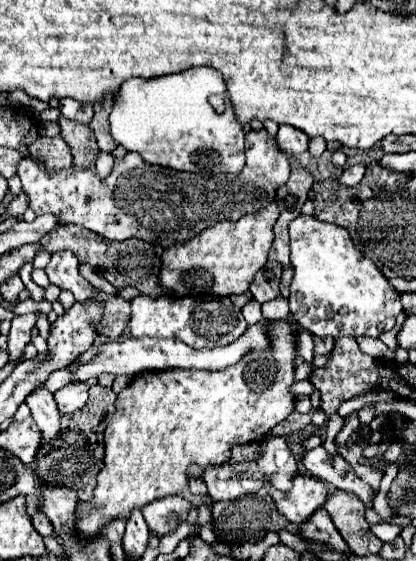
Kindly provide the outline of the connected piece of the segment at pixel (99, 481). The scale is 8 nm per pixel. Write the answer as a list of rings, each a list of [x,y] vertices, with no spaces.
[[[282,320],[280,322],[280,328],[276,328],[276,344],[272,344],[272,348],[268,352],[252,352],[248,356],[244,356],[244,360],[240,360],[240,364],[232,366],[232,368],[224,368],[220,372],[204,372],[204,370],[168,370],[168,372],[144,372],[140,376],[134,376],[134,380],[118,394],[118,400],[116,400],[116,412],[110,420],[110,424],[106,426],[104,430],[104,450],[106,450],[106,456],[104,456],[104,468],[98,472],[96,476],[96,488],[94,488],[94,496],[92,500],[88,502],[78,502],[76,506],[76,512],[74,512],[74,524],[76,524],[76,536],[82,540],[82,542],[90,542],[94,540],[100,530],[110,524],[112,520],[116,518],[128,518],[132,514],[132,510],[136,508],[144,508],[146,504],[154,502],[154,500],[160,500],[160,498],[166,498],[166,496],[174,496],[174,494],[182,494],[182,492],[188,492],[188,482],[190,478],[196,478],[196,480],[202,480],[202,474],[206,468],[212,468],[212,466],[222,466],[222,464],[228,464],[230,458],[232,458],[232,448],[234,446],[246,446],[254,440],[260,440],[264,438],[264,434],[268,430],[272,430],[276,424],[280,424],[282,420],[288,418],[288,414],[294,410],[294,396],[290,394],[290,384],[292,384],[292,378],[294,378],[294,364],[292,360],[296,358],[296,352],[292,352],[292,328],[288,328],[288,320]]]

